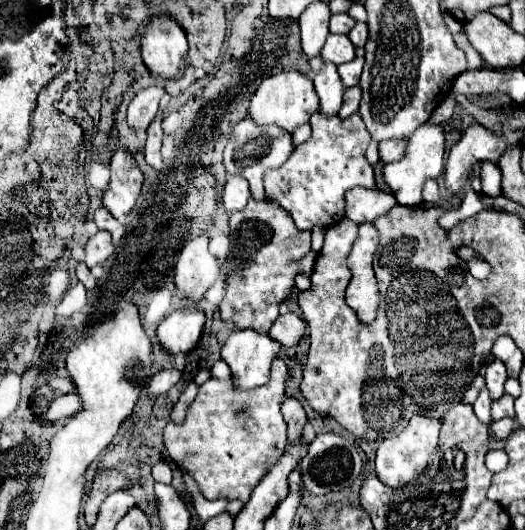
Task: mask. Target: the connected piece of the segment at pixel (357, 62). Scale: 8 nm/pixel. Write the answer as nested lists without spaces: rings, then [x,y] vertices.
[[[356,57],[352,63],[344,63],[338,67],[338,75],[340,75],[344,87],[352,87],[358,83],[360,73],[362,73],[362,65],[364,65],[364,57]]]

